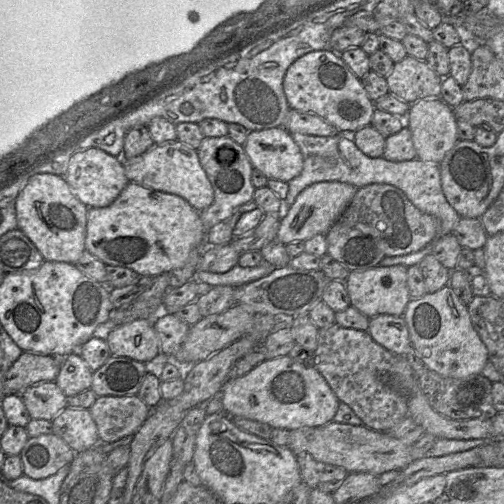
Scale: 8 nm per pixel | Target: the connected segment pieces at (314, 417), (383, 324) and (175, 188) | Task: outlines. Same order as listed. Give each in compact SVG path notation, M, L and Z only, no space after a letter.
M288 355L266 360L248 374L228 380L221 390L221 400L224 413L230 417L243 417L289 431L332 422L340 403L314 367L297 363Z
M380 314L370 318L368 333L376 343L394 355L406 356L411 345L403 316Z
M179 140L164 144L154 143L143 154L123 161L125 174L129 182L178 195L197 211L205 210L214 200L214 190L200 164L197 150Z

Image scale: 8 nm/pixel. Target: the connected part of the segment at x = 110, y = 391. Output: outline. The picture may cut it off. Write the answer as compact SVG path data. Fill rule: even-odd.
M111 355L93 372L91 389L97 396L137 395L151 369L128 357Z

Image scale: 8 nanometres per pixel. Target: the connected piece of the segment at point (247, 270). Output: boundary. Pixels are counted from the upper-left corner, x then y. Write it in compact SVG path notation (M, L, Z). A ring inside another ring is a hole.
M262 261L255 267L241 267L239 264L237 264L229 271L224 273L213 273L198 270L195 273L193 280L207 283L212 287L239 287L269 275L275 268L275 266L265 261Z

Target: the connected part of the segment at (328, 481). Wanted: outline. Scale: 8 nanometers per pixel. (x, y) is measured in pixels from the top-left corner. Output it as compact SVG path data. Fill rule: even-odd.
M300 453L296 459L302 482L311 490L318 489L333 494L349 474L342 467L316 461L308 453Z

